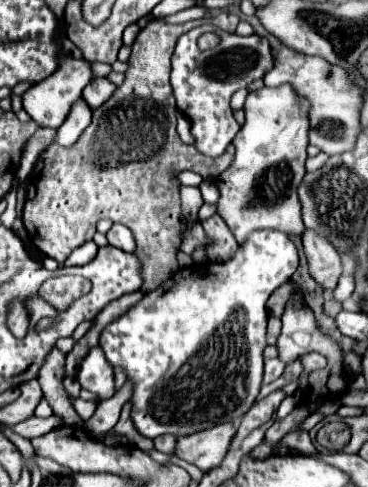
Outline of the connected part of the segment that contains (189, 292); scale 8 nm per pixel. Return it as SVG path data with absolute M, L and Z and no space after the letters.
M252 231L248 235L248 239L238 247L238 251L234 253L232 259L224 261L224 263L206 263L202 267L186 267L186 269L180 269L174 273L174 277L168 279L168 283L162 283L162 287L156 287L154 291L146 293L134 307L130 307L124 315L120 315L116 321L108 323L104 327L104 331L100 333L100 347L108 359L108 363L112 367L120 367L124 373L126 373L126 379L132 383L134 391L132 391L132 397L130 397L130 403L132 403L132 411L130 411L130 419L136 427L136 431L144 437L158 437L158 435L164 435L164 433L170 433L170 435L176 435L176 437L182 437L182 435L190 435L190 433L196 433L196 431L202 431L202 429L208 429L208 427L214 427L214 425L220 425L220 423L226 423L226 421L232 421L236 423L256 401L256 395L260 391L260 381L262 381L262 351L266 347L266 319L268 319L268 313L266 313L266 301L268 297L272 295L272 291L276 287L280 287L282 283L290 281L290 277L294 275L298 267L298 249L294 245L294 241L282 233L282 231Z

